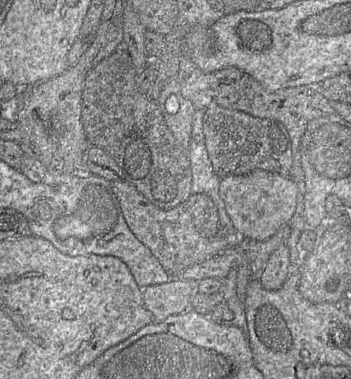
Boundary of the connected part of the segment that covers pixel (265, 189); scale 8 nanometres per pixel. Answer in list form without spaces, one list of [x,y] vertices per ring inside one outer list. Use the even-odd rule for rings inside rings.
[[[257,169],[248,174],[223,178],[219,193],[237,232],[247,238],[264,241],[292,219],[297,206],[298,187],[290,177]]]

